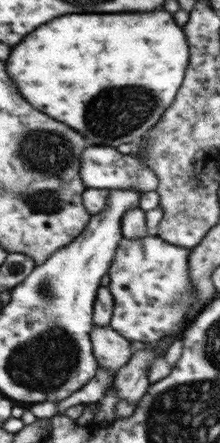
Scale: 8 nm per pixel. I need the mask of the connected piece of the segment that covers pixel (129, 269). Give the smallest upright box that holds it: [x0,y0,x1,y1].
[108,234,203,345]

